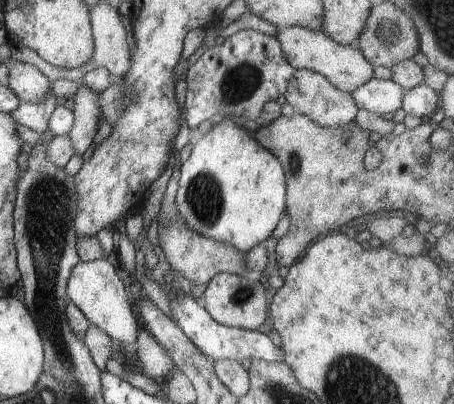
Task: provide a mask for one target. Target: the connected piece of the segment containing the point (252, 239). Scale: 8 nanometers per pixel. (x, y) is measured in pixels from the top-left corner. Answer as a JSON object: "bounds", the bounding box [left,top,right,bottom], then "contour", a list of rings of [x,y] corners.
{"bounds":[176,118,285,254],"contour":[[[217,118],[204,135],[194,135],[190,156],[180,164],[176,211],[184,218],[192,232],[234,246],[246,254],[251,248],[267,240],[285,210],[285,177],[280,162],[228,118]]]}

